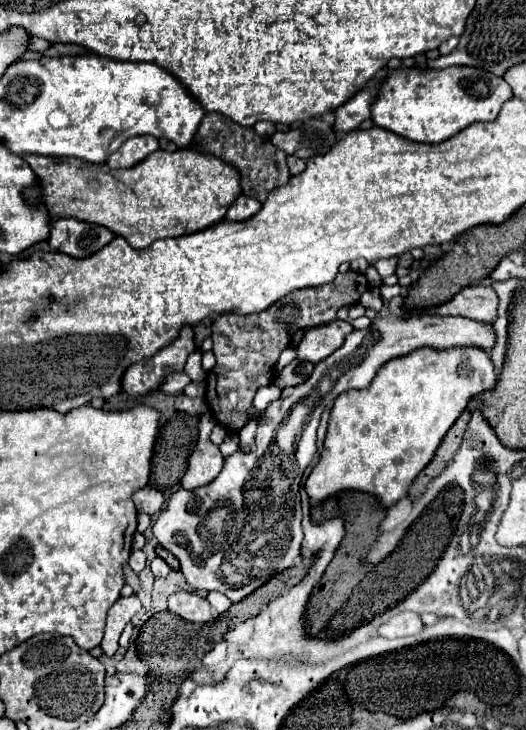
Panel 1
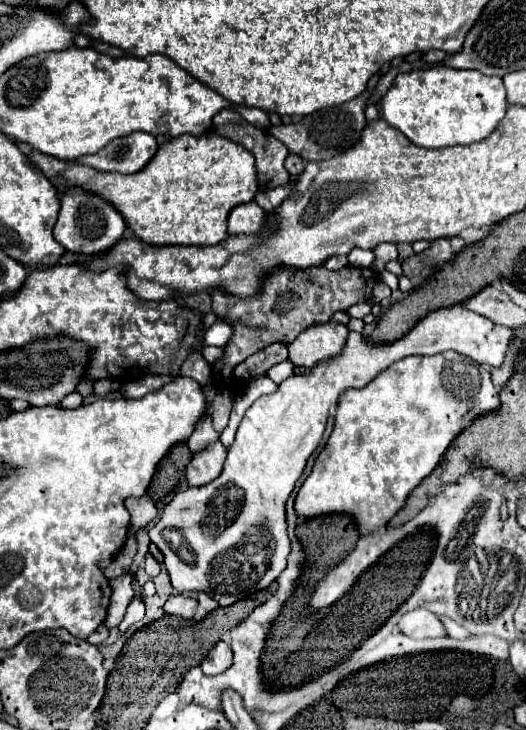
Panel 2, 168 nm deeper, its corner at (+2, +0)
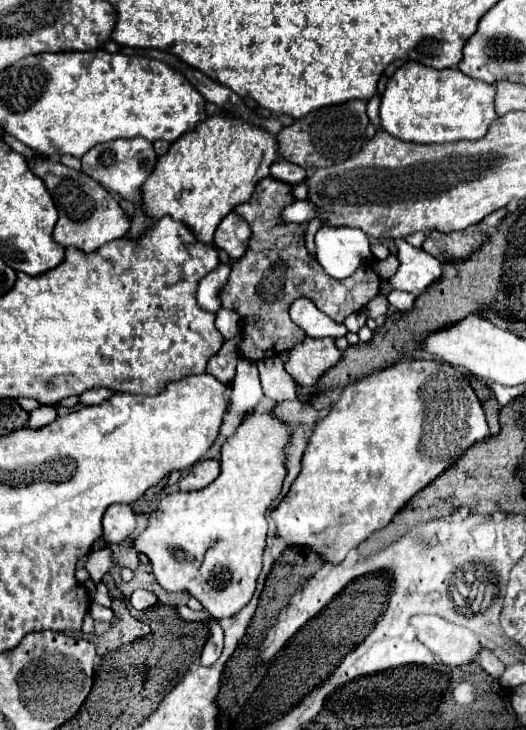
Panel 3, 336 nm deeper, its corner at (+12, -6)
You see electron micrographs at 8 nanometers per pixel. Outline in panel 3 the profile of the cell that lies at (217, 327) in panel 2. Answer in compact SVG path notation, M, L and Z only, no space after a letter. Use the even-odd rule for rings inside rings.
M226 308L218 310L218 314L216 314L216 330L222 334L224 342L236 338L240 328L242 328L242 320L240 320L238 312L226 310Z

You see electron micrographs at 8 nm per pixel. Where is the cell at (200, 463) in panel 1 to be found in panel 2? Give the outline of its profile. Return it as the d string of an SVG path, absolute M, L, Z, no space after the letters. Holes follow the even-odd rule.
M220 442L210 444L206 450L198 452L190 460L190 464L186 468L188 484L190 486L202 486L202 484L216 480L222 472L224 460L226 460L226 448Z

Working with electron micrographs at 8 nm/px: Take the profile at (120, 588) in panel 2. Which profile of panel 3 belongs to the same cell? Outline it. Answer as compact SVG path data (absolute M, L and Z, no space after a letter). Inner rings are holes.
M104 546L100 550L94 550L88 560L86 560L86 570L90 572L92 576L92 582L94 584L100 584L102 582L102 576L110 572L110 568L116 564L116 558L114 558L114 552Z

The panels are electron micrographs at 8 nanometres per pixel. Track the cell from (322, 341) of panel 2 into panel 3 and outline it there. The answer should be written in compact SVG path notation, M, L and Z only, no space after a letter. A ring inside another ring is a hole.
M304 338L298 346L294 346L288 352L288 360L286 360L286 372L300 384L300 386L314 386L320 376L332 368L338 360L340 360L342 352L340 348L334 344L334 338Z

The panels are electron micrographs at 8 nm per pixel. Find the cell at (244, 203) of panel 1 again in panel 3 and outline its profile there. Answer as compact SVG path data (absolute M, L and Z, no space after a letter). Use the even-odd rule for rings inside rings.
M230 212L220 222L220 226L216 228L216 234L214 234L216 246L222 248L232 260L238 260L246 252L248 240L250 240L250 226L236 212Z

